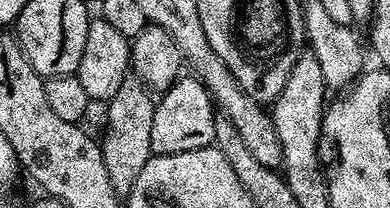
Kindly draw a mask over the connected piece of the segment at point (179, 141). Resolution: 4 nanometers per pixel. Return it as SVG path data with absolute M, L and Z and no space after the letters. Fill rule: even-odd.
M184 74L158 96L153 113L151 154L172 155L212 146L215 142L216 114L217 108L203 82L195 78L194 74Z

